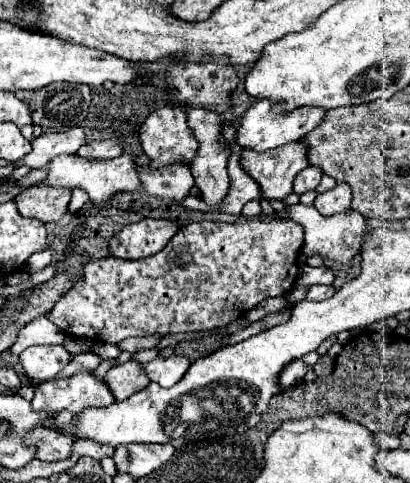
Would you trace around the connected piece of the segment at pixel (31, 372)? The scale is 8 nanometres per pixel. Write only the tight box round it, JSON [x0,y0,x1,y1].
[20,345,70,379]

